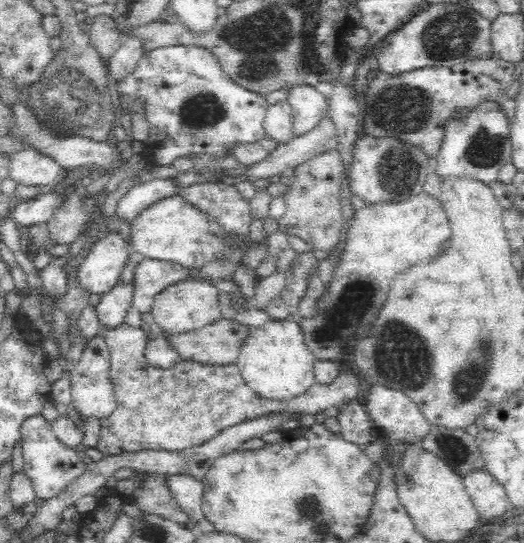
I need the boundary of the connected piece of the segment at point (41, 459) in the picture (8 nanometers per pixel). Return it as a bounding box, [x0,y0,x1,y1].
[19,413,86,501]

